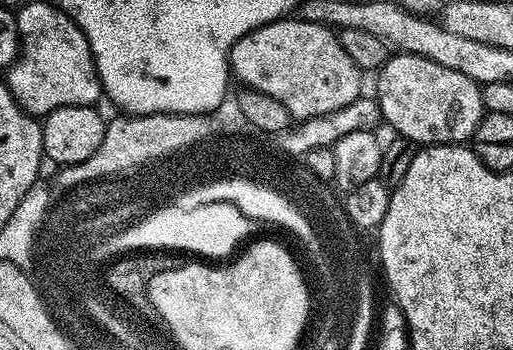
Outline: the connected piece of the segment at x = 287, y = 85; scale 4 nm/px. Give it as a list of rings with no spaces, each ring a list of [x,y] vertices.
[[[300,18],[273,20],[243,34],[229,51],[229,66],[246,88],[254,88],[287,106],[294,121],[331,114],[362,95],[362,69],[351,62],[332,27]]]

